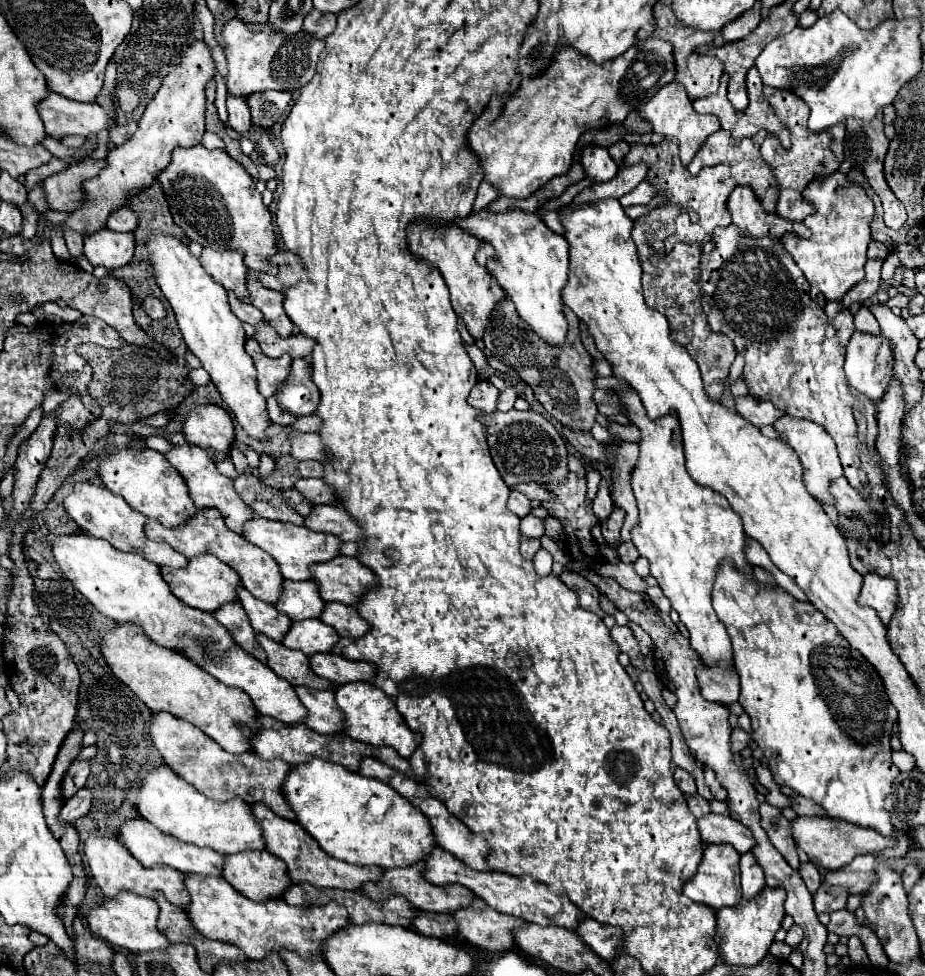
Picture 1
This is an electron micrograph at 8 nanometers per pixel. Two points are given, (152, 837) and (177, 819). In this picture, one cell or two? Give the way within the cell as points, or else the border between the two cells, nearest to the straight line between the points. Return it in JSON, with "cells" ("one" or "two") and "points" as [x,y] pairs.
{"cells":"two","points":[[141,817],[154,824],[164,834],[174,836],[174,838],[182,842],[194,844],[194,846],[212,848],[212,850],[223,854],[225,857]]}

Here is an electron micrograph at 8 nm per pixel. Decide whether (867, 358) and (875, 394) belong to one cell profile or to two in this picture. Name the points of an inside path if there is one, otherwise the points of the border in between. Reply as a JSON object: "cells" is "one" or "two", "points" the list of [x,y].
{"cells":"one","points":[[871,387]]}

